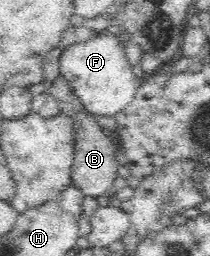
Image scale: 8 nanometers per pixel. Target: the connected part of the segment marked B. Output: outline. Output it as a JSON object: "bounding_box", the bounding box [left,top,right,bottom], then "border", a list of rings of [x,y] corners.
{"bounding_box":[48,77,119,197],"border":[[[59,77],[54,84],[48,86],[48,91],[56,99],[60,112],[72,119],[74,164],[71,170],[71,182],[81,187],[85,196],[102,197],[109,192],[112,182],[119,175],[117,171],[119,165],[115,154],[116,144],[105,129],[96,122],[96,118],[88,114],[82,101],[76,97],[74,89],[64,77]]]}

